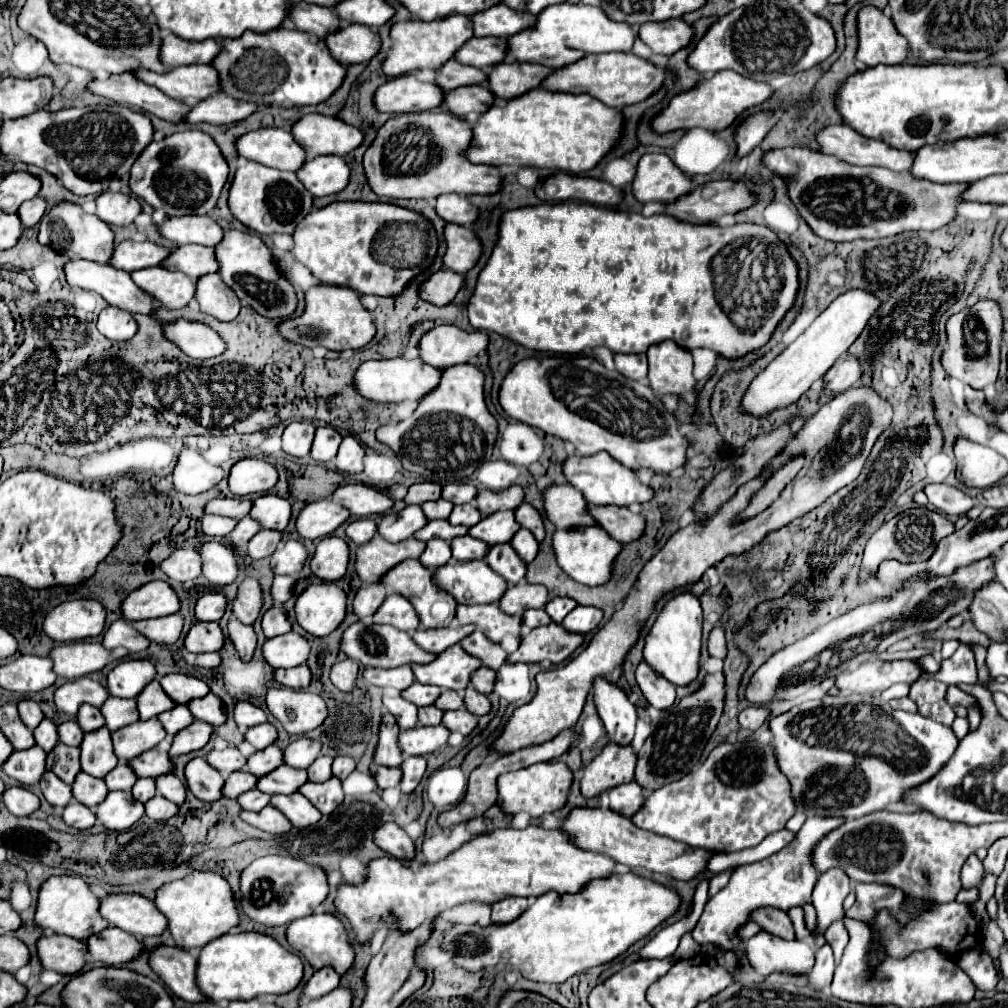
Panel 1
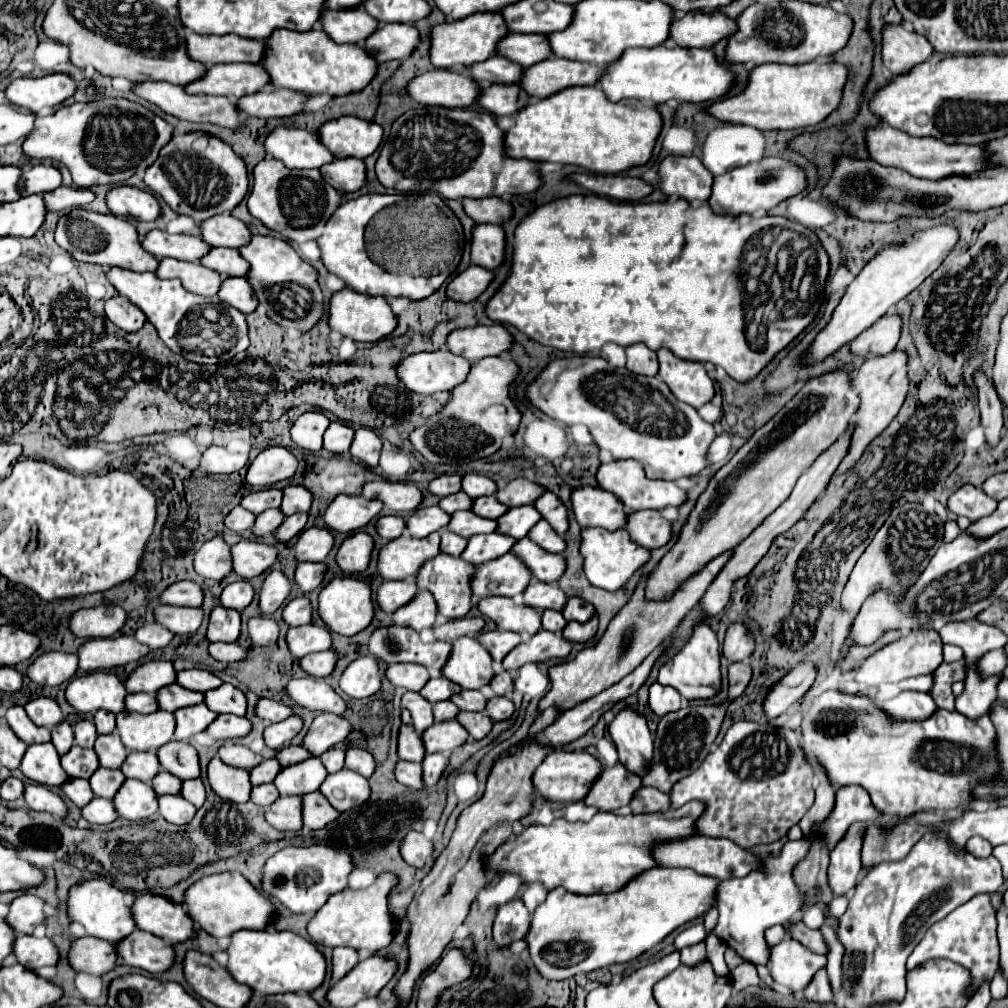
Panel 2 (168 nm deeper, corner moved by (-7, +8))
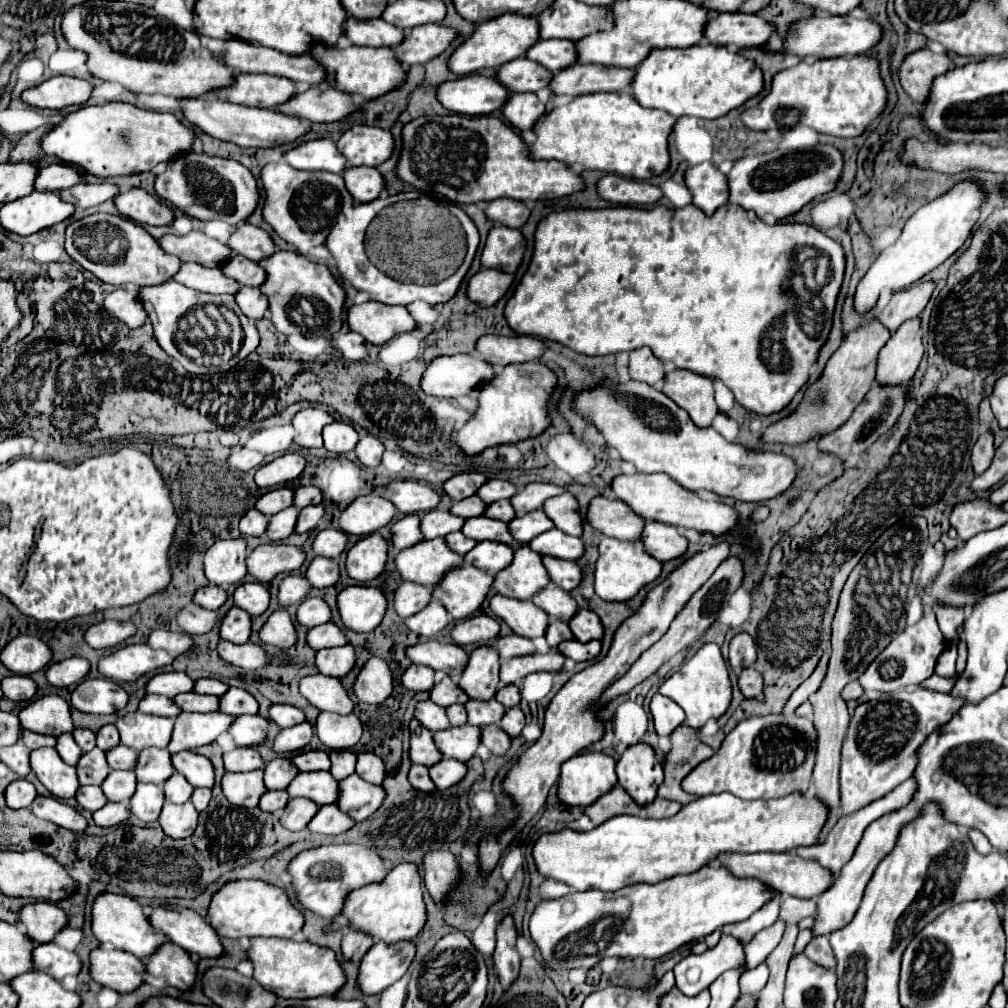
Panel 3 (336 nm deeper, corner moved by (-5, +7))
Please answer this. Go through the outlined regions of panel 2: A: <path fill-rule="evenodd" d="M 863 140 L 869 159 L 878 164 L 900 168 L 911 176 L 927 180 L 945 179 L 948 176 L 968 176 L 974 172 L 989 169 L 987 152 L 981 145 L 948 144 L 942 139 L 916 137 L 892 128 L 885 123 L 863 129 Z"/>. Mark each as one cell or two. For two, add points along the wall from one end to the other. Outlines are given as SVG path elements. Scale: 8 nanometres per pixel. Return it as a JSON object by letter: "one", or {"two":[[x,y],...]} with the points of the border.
{"A":"one"}

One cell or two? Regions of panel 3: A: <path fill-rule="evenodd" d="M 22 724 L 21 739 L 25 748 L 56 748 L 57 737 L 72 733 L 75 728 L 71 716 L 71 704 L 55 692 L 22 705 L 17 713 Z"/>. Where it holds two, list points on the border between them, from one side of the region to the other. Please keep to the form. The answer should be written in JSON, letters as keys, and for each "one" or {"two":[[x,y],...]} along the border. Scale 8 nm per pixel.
{"A":{"two":[[23,730],[27,729],[43,734],[51,734],[56,737]]}}

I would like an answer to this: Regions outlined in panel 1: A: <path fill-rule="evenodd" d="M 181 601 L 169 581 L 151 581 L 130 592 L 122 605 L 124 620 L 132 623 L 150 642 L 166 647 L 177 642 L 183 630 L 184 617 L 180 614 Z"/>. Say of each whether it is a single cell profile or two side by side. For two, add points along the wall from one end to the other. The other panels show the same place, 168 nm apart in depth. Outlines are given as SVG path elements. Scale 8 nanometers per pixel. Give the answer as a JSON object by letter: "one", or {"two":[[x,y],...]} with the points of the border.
{"A":{"two":[[179,612],[139,619],[132,623]]}}

